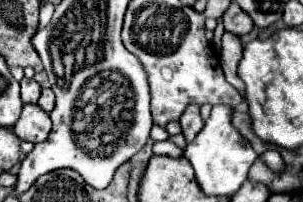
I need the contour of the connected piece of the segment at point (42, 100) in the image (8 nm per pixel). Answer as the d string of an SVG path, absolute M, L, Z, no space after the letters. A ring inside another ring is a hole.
M43 89L43 91L41 91L41 97L39 97L37 103L39 103L41 109L45 109L47 113L51 113L51 109L55 107L55 93L53 93L51 89Z

